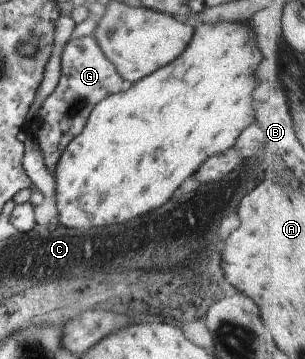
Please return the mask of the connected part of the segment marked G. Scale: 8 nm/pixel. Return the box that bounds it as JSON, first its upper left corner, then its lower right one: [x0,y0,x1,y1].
[25,35,130,179]

